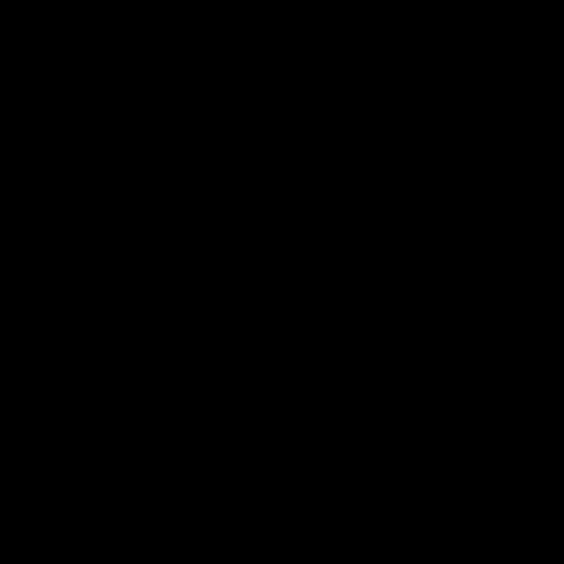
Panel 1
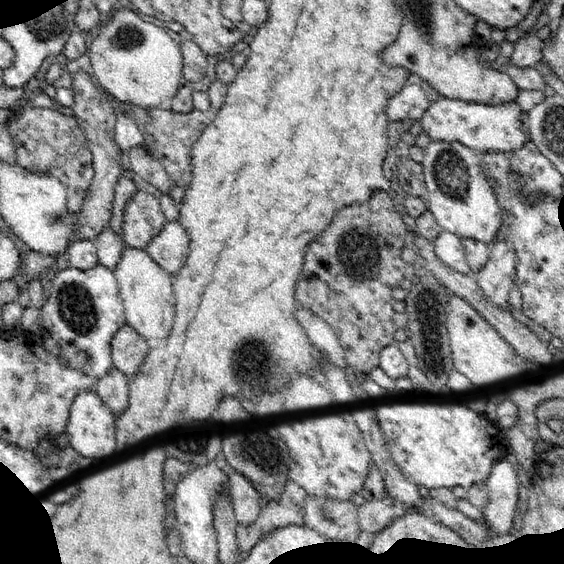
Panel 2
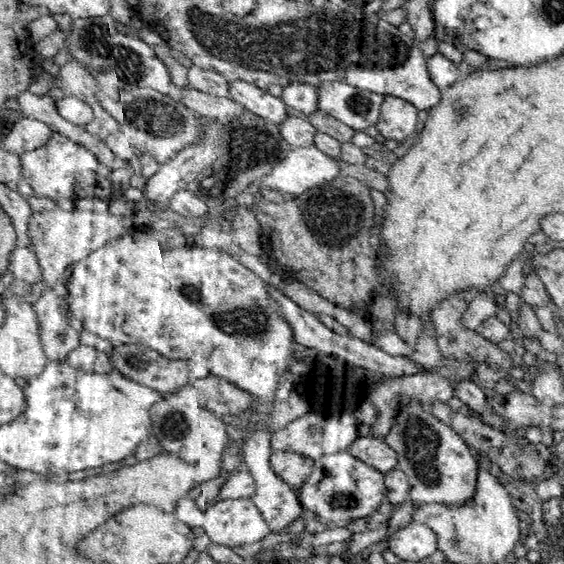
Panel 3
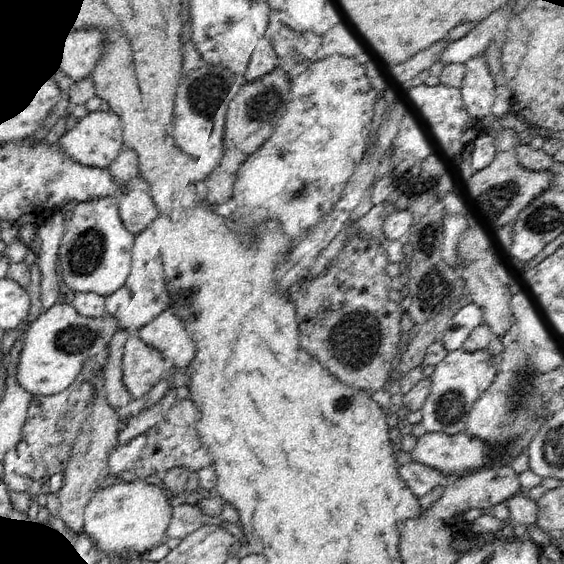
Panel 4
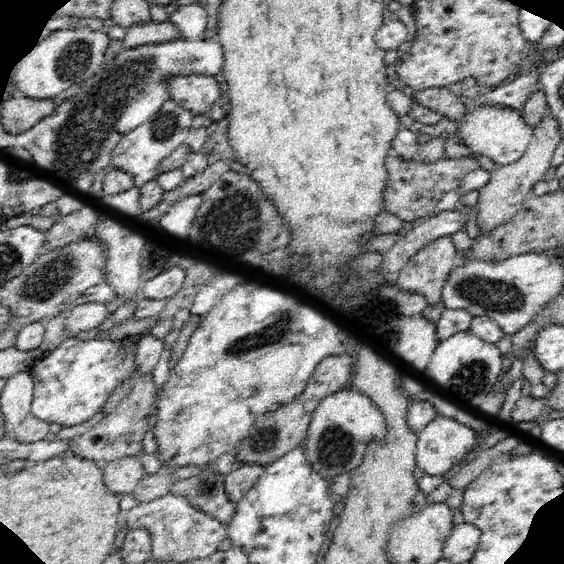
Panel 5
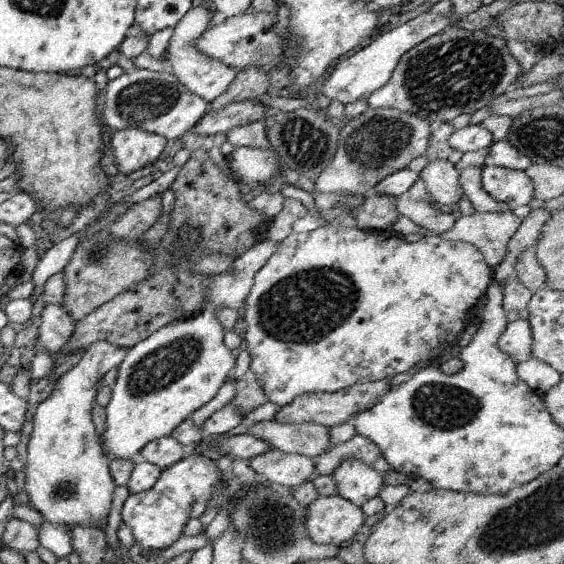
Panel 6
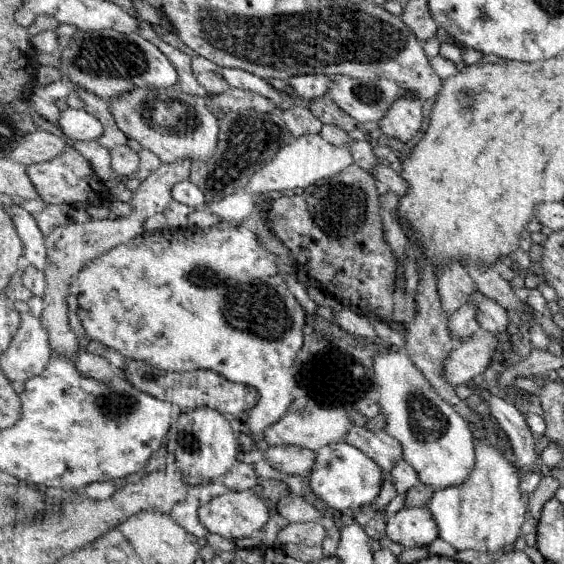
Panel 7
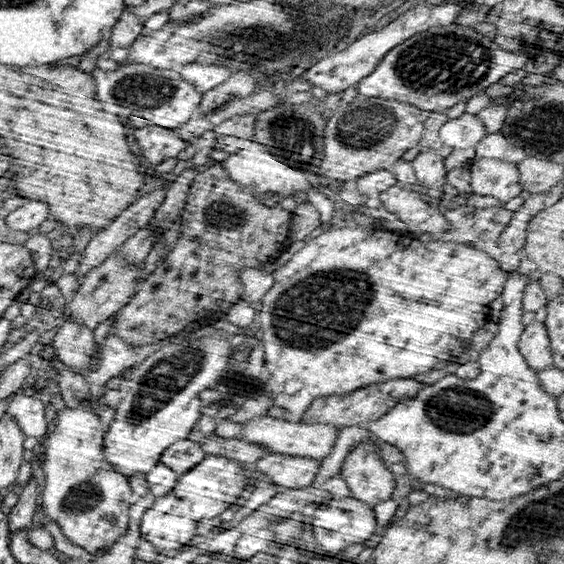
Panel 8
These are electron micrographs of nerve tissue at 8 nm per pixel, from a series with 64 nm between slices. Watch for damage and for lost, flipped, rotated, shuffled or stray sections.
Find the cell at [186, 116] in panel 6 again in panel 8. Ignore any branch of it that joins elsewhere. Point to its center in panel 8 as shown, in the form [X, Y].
[162, 98]

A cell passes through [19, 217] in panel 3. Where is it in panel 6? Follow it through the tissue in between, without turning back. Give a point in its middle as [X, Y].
[482, 431]

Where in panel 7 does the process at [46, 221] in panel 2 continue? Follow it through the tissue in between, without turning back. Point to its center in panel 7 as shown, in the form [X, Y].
[437, 442]

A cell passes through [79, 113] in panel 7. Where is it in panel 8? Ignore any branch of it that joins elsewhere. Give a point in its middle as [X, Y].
[466, 133]

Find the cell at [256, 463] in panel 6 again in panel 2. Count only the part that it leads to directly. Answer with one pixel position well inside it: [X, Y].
[127, 348]

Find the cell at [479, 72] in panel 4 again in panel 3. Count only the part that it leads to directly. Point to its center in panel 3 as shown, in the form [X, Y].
[29, 135]

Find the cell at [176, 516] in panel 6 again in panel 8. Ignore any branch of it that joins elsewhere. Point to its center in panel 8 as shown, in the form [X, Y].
[217, 482]

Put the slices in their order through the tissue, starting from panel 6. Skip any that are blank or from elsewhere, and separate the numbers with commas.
6, 8, 7, 3, 5, 4, 2

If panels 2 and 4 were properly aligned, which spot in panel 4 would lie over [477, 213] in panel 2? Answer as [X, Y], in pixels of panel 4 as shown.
[480, 366]

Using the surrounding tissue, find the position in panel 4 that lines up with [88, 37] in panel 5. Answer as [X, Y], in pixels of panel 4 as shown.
[547, 473]

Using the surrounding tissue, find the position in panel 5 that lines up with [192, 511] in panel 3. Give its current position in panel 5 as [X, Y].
[427, 480]

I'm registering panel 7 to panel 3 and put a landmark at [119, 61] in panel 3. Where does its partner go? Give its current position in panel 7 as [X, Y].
[118, 51]

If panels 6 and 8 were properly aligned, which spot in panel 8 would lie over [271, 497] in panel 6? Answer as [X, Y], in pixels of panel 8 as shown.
[284, 501]

